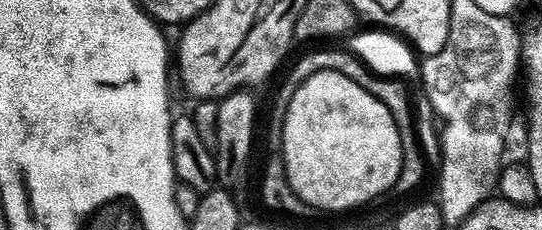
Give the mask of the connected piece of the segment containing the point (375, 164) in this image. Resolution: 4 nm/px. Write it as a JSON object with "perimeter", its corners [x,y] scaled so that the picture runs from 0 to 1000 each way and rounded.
{"perimeter":[[[594,304],[544,387],[524,496],[518,674],[531,800],[568,900],[648,913],[727,813],[744,726],[740,591],[732,591],[732,539],[725,539],[725,504],[718,504],[718,470],[703,452],[697,409],[681,404],[644,330],[629,330],[629,313]]]}

